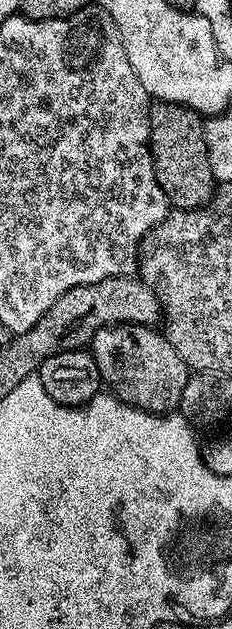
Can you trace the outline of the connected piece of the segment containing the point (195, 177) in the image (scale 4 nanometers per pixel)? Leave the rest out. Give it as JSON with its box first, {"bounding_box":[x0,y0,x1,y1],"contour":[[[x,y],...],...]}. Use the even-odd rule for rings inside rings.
{"bounding_box":[150,101,216,210],"contour":[[[155,101],[150,108],[150,154],[154,158],[156,180],[160,188],[164,188],[166,201],[173,209],[195,210],[210,201],[216,189],[216,179],[206,151],[204,118],[197,110],[176,102]]]}

